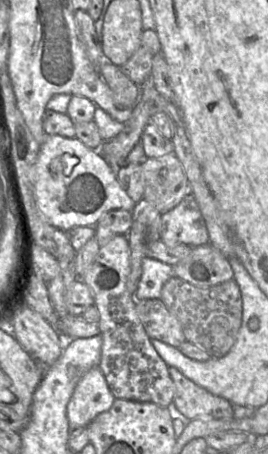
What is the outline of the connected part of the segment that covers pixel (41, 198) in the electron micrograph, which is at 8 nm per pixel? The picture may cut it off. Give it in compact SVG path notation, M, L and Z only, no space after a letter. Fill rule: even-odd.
M45 135L35 162L34 194L39 211L48 223L63 231L77 226L94 227L110 210L123 209L131 212L136 203L120 185L116 169L109 165L99 150L90 149L75 137Z

